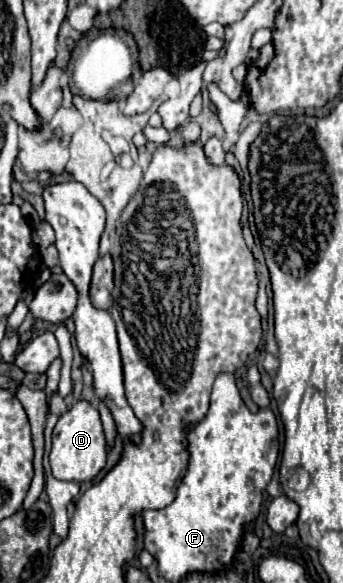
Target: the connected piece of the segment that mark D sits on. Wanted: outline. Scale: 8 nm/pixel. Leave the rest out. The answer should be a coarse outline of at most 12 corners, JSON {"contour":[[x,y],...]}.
{"contour":[[80,400],[54,428],[58,480],[92,482],[106,466],[98,410]]}

